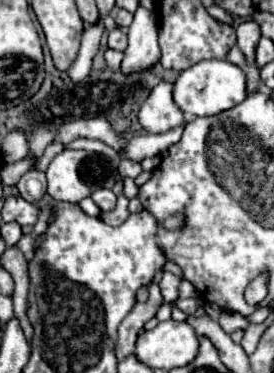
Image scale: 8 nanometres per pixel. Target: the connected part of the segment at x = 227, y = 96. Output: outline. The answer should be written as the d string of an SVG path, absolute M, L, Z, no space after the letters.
M209 59L181 71L173 83L173 101L185 115L195 115L195 117L217 115L221 111L235 107L245 97L247 97L247 91L245 91L243 69L239 69L229 61L219 61L219 59Z

